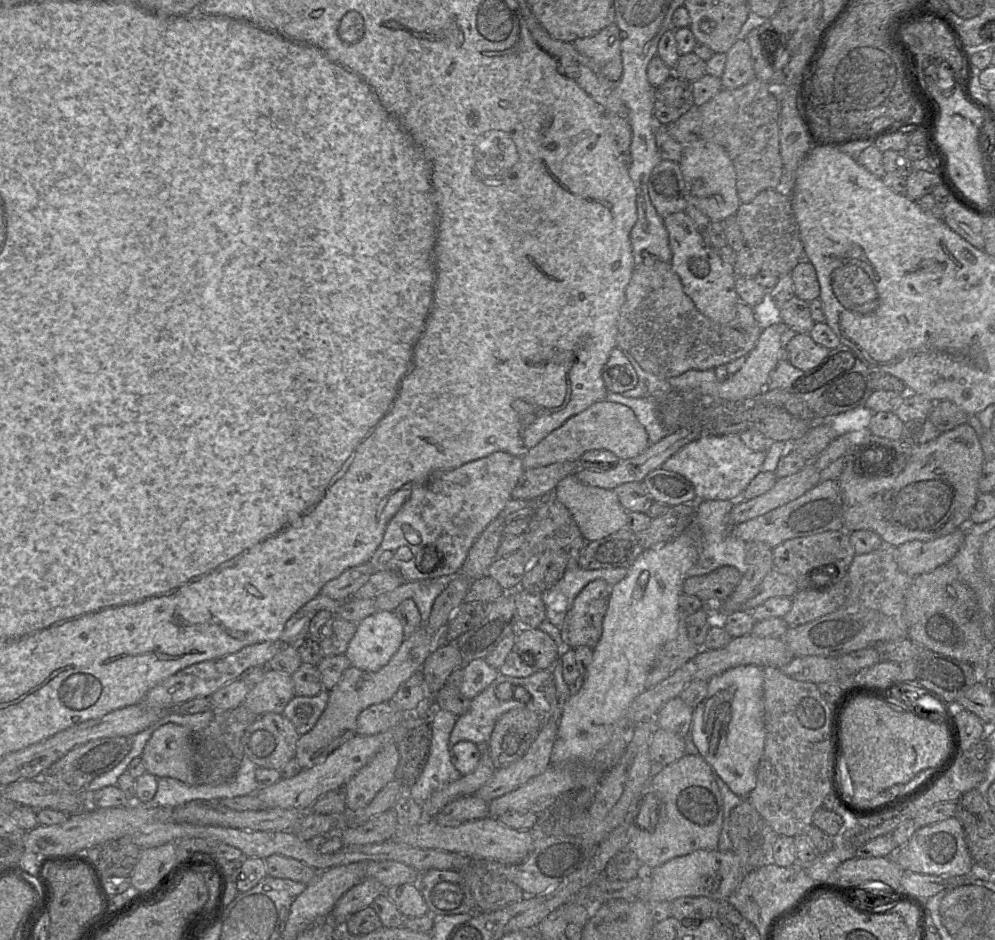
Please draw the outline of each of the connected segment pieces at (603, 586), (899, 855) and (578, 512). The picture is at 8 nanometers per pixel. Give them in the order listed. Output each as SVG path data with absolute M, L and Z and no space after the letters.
M596 579L588 583L574 599L560 628L561 638L570 648L587 646L593 649L597 645L602 635L603 618L609 604L610 587L605 580Z
M957 816L918 828L910 840L895 852L894 860L904 871L941 877L967 877L973 865L965 831Z
M572 473L560 480L552 493L568 509L587 542L626 528L628 511L621 505L614 490L585 485Z

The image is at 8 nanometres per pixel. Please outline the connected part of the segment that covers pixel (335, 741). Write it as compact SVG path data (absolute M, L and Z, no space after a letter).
M425 626L404 639L389 662L375 672L360 670L350 666L342 674L336 685L329 690L325 710L313 728L298 738L295 759L302 769L309 769L323 762L335 749L357 735L358 715L367 707L388 702L401 684L421 670L421 667L434 648L434 638Z

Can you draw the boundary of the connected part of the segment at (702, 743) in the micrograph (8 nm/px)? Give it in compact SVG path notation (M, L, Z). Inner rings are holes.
M740 665L708 680L706 698L693 709L689 737L699 754L731 789L747 798L755 788L765 746L763 668Z

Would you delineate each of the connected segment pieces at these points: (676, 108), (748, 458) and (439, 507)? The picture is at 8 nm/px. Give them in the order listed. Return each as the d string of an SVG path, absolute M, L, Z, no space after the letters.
M674 73L654 92L654 118L663 126L678 120L694 106L692 82Z
M739 434L701 436L682 447L662 465L662 469L678 473L694 486L696 502L705 500L738 500L743 491L761 472L767 451L755 452L740 439Z
M504 451L494 452L455 469L434 472L412 489L409 498L388 522L380 546L367 563L376 572L396 572L406 582L456 575L472 544L512 498L512 491L523 472L522 458Z

